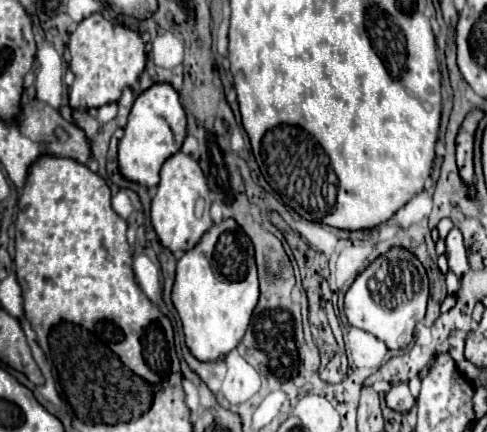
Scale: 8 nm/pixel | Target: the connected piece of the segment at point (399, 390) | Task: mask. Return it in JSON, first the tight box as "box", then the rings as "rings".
{"box":[386,382,414,412],"rings":[[[396,382],[386,394],[386,404],[396,412],[408,412],[414,404],[414,396],[410,394],[410,388],[406,382]]]}

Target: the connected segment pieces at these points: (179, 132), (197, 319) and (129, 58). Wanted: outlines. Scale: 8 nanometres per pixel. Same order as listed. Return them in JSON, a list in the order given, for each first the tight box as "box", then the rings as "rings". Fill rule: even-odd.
[{"box":[118,84,186,188],"rings":[[[154,84],[140,94],[130,110],[124,136],[118,144],[118,166],[120,174],[146,188],[158,186],[162,164],[176,152],[180,152],[186,138],[186,114],[180,104],[178,92],[170,84]]]},{"box":[172,220,258,362],"rings":[[[234,220],[214,224],[196,248],[182,254],[172,302],[182,320],[186,346],[196,360],[216,362],[238,348],[258,302],[258,278],[252,242]]]},{"box":[68,14,146,110],"rings":[[[102,14],[84,18],[70,34],[68,48],[72,54],[70,70],[74,72],[74,84],[70,86],[70,106],[74,110],[92,110],[118,102],[122,92],[138,82],[146,66],[142,38],[130,28],[108,22]]]}]

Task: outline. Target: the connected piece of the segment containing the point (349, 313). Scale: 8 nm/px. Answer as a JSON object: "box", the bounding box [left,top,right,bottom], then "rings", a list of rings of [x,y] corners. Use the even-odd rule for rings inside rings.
{"box":[344,248,428,350],"rings":[[[390,248],[356,276],[344,296],[344,314],[352,326],[374,334],[390,350],[402,350],[412,342],[414,326],[426,314],[426,302],[428,276],[424,266],[412,252]]]}

